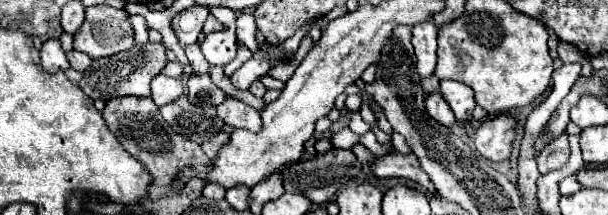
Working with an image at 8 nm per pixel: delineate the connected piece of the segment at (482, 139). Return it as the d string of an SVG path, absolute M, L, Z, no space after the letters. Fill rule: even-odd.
M498 114L484 120L476 130L476 150L490 162L504 162L512 152L516 128L518 118L510 114Z

